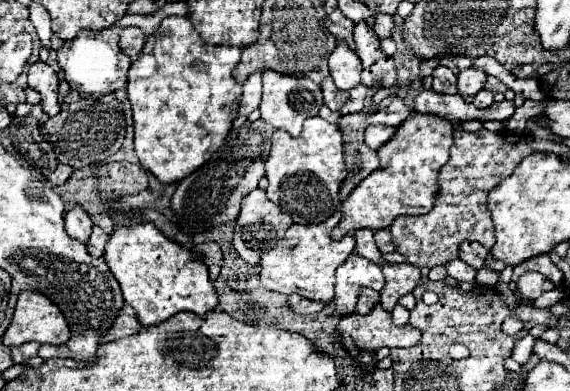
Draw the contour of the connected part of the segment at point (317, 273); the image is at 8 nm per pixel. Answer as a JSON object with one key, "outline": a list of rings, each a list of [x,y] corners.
{"outline":[[[340,212],[332,214],[332,218],[316,224],[304,226],[294,224],[286,230],[284,238],[276,242],[276,246],[262,254],[260,258],[260,280],[268,290],[280,294],[300,294],[310,300],[332,300],[334,298],[334,272],[346,262],[346,258],[354,252],[354,236],[348,234],[342,240],[332,240],[330,232],[340,222]]]}

